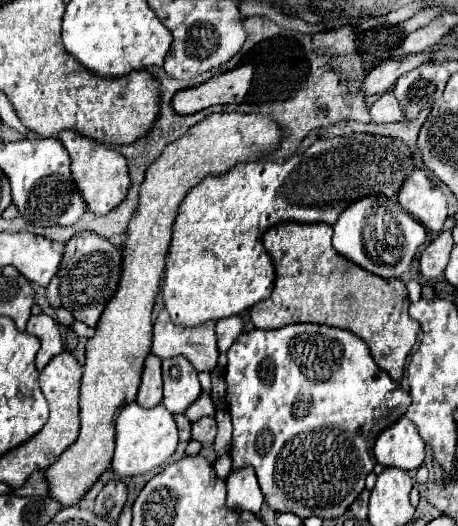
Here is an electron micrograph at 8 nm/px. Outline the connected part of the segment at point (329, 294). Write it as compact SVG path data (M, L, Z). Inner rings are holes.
M281 222L263 234L263 246L275 266L275 288L267 300L249 308L251 322L263 330L293 322L315 322L351 330L369 346L373 360L399 382L419 332L419 322L407 314L409 298L405 284L399 278L379 278L335 252L331 234L333 228L327 224L299 222Z

